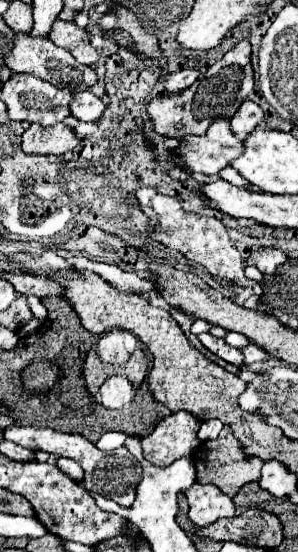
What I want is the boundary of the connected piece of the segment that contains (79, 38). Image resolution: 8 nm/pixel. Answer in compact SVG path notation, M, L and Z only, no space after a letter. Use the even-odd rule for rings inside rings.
M57 19L51 27L51 33L49 33L49 39L59 45L59 47L65 47L67 51L71 51L71 55L83 63L83 65L93 65L97 61L97 51L91 47L89 43L89 33L81 27L77 27L75 23L67 23L67 21L61 21Z

